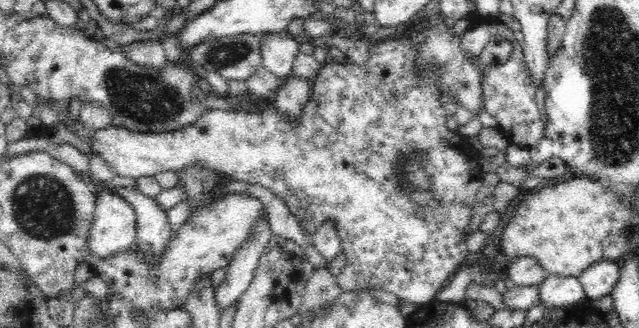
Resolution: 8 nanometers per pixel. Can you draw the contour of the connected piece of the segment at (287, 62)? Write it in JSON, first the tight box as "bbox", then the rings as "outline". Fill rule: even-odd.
{"bbox":[262,30,300,78],"outline":[[[286,30],[280,33],[268,33],[268,36],[263,36],[262,39],[262,66],[266,67],[270,73],[273,73],[277,78],[284,78],[292,76],[294,68],[294,58],[298,56],[298,48],[300,48],[300,40],[290,35]]]}

